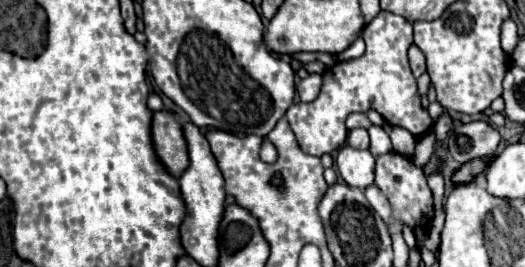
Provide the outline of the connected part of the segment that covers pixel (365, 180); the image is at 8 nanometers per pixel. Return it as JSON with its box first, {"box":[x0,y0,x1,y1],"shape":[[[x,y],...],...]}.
{"box":[336,144,376,190],"shape":[[[344,144],[336,156],[338,174],[344,178],[348,186],[360,190],[368,188],[374,182],[374,164],[376,160],[370,154],[370,150],[356,150],[348,144]]]}

